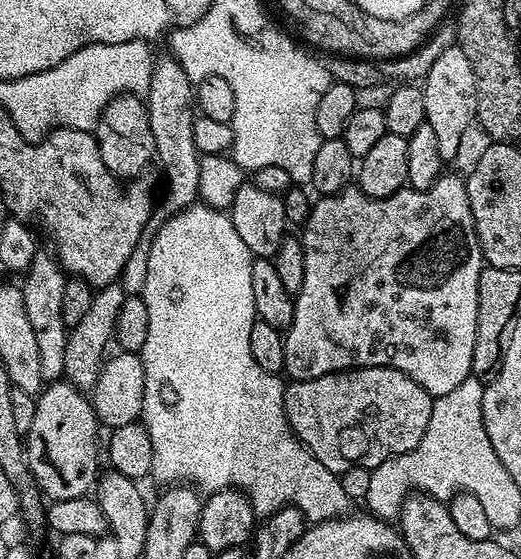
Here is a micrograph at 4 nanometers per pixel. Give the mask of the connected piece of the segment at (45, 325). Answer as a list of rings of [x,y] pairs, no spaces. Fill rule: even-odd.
[[[39,249],[36,257],[32,257],[32,265],[20,280],[24,310],[28,313],[28,322],[32,325],[33,336],[36,337],[36,350],[40,353],[40,377],[43,381],[58,381],[63,378],[64,345],[68,328],[64,325],[60,305],[64,302],[64,285],[67,278],[57,258],[49,250]]]

